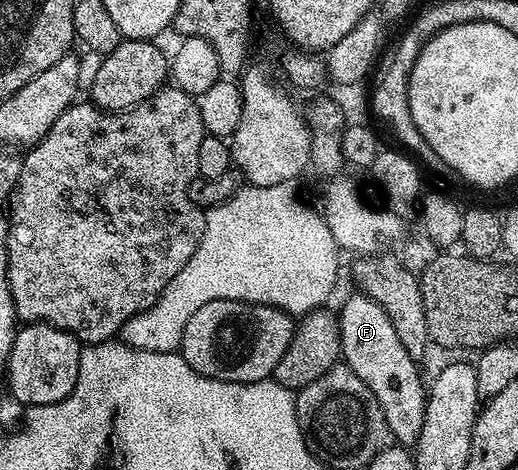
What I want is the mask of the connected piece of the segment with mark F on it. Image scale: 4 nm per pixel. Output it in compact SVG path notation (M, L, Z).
M353 293L353 297L346 298L344 306L338 309L343 364L374 391L378 407L382 407L382 415L386 415L393 442L405 447L415 446L422 435L428 402L426 381L420 378L417 358L402 347L402 339L398 339L398 331L394 331L394 323L390 323L387 311L365 293Z

